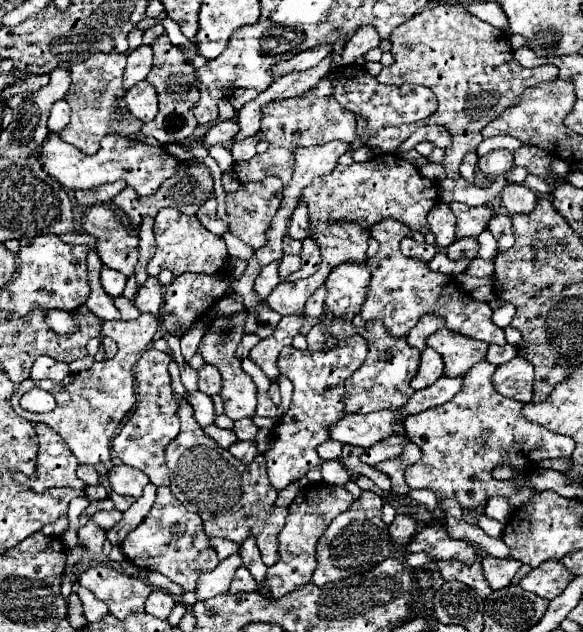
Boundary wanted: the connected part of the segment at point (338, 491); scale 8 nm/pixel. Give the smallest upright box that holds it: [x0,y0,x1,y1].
[260,484,354,599]

